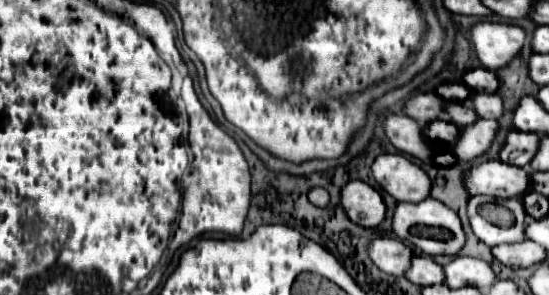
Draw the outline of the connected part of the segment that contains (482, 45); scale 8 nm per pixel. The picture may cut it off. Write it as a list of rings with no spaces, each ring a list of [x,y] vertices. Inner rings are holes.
[[[481,21],[469,29],[469,39],[481,65],[495,71],[507,65],[519,53],[525,33],[515,25]]]

